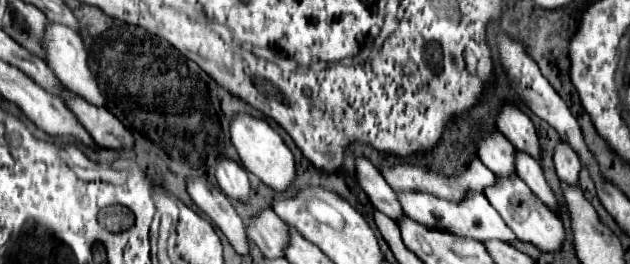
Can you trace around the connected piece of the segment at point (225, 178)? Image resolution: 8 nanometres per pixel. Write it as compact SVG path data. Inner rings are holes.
M220 159L220 163L216 163L216 181L220 185L220 189L228 195L228 197L236 197L236 199L246 199L250 193L250 183L248 183L248 175L242 169L240 163L232 161L232 159Z

